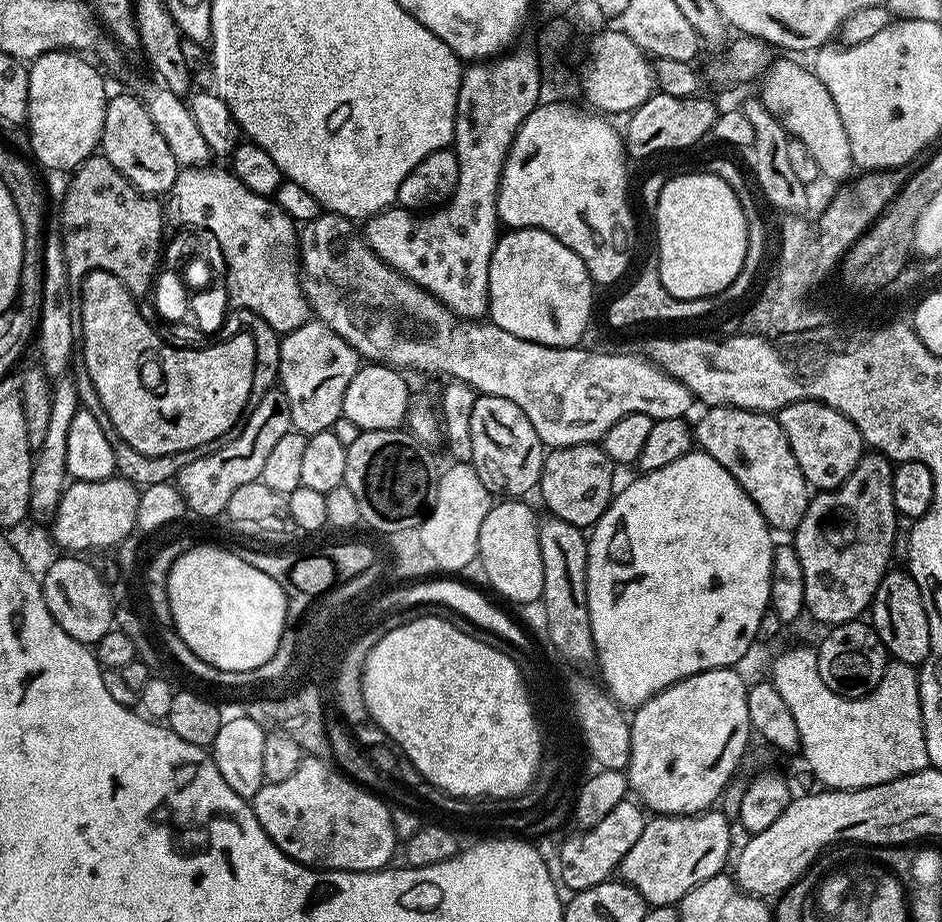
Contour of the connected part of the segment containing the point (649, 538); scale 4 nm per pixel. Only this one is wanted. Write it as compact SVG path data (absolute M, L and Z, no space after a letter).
M693 450L687 452L682 458L678 458L674 462L670 462L666 466L662 466L662 470L654 470L653 472L646 472L637 475L637 480L633 484L628 484L624 489L617 491L613 495L612 503L609 504L608 509L600 516L600 519L592 525L590 535L587 537L588 541L588 609L590 610L590 630L594 634L594 646L596 647L595 663L600 664L600 672L604 675L602 679L603 687L606 689L609 696L625 710L635 710L641 704L647 702L652 696L657 696L662 690L666 690L671 684L676 684L680 680L690 678L699 672L706 670L714 670L715 668L730 668L739 665L739 660L743 658L748 652L748 647L755 645L756 631L758 630L758 622L761 621L762 612L768 606L768 599L770 598L770 574L772 573L772 550L774 547L773 529L768 527L766 518L762 518L762 514L758 510L758 506L754 506L754 502L746 494L746 490L742 490L742 486L738 486L738 482L730 473L723 468L714 458L710 458L710 454L706 454L703 450Z

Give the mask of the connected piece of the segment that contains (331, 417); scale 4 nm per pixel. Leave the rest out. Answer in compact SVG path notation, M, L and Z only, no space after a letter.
M309 318L294 331L283 333L278 384L290 402L293 429L307 437L329 431L344 411L346 386L361 367L360 353L319 319Z

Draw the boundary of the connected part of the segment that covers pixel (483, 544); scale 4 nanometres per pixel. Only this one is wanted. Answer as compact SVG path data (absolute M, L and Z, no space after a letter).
M504 498L493 503L482 521L478 534L478 564L484 567L484 576L516 604L532 604L542 597L542 550L538 546L540 520L530 505L520 498Z

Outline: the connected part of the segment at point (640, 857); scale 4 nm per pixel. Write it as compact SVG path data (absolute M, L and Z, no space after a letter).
M720 810L699 812L697 816L653 815L645 823L638 842L634 842L634 846L630 846L626 858L622 858L618 869L619 879L633 887L648 906L679 905L680 899L686 894L690 894L690 890L694 890L694 886L706 882L706 878L714 878L725 871L724 863L727 862L728 851L732 848L732 828L728 824L731 824L729 817Z

